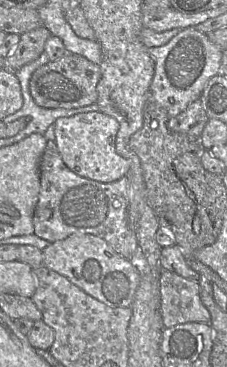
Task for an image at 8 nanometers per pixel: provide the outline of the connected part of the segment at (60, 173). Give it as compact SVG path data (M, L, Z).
M47 141L40 163L40 193L33 214L34 235L56 242L73 234L93 234L104 239L111 248L127 259L138 249L138 241L130 228L128 208L131 183L125 176L110 183L81 177L63 162L54 141Z

